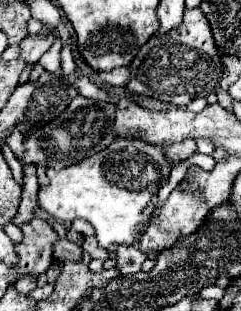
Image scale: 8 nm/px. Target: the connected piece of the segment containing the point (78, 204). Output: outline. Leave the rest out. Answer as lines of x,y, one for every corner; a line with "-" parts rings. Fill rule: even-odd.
116,139
108,145
108,149
72,165
62,171
48,169
50,185
42,187
38,193
38,205
48,211
52,217
62,221
86,219
96,229
98,245
108,249
112,243
116,245
132,245
136,241
136,229
142,231
148,219
156,209
156,197
162,185
168,183
170,177
170,159
164,155
162,147
144,143
142,139

